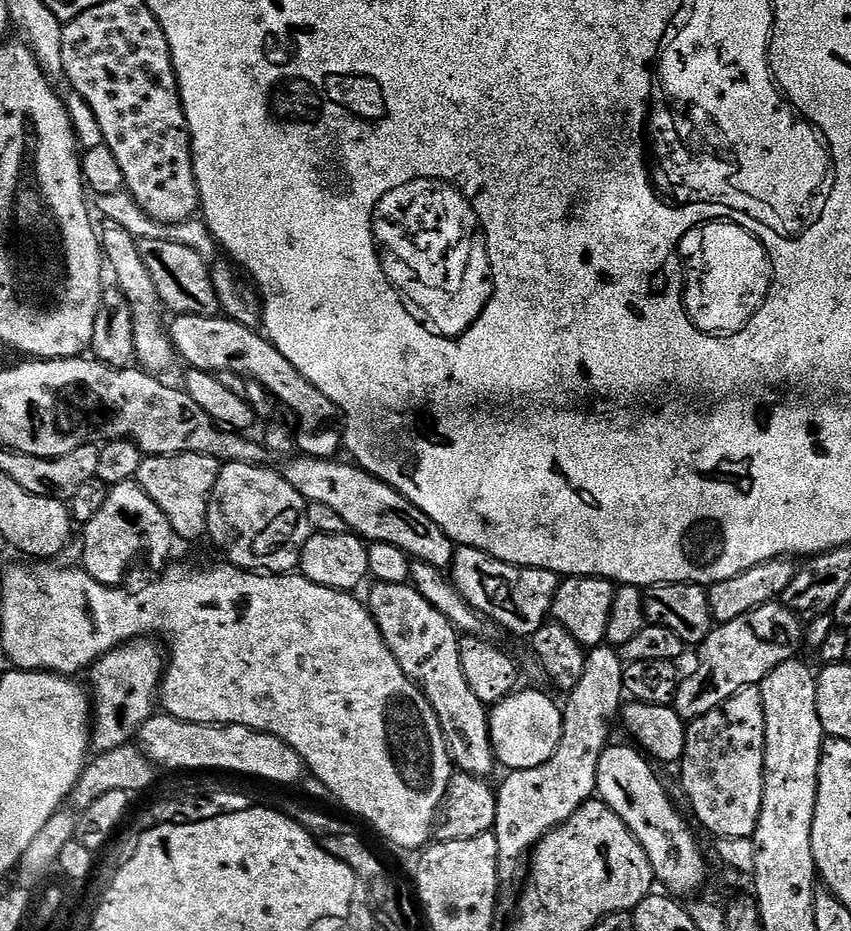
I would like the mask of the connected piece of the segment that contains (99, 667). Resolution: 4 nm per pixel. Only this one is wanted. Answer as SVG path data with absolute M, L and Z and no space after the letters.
M148 638L129 640L107 652L92 665L90 748L93 753L118 750L118 746L133 743L139 737L142 725L157 711L166 656L152 644L155 643Z

